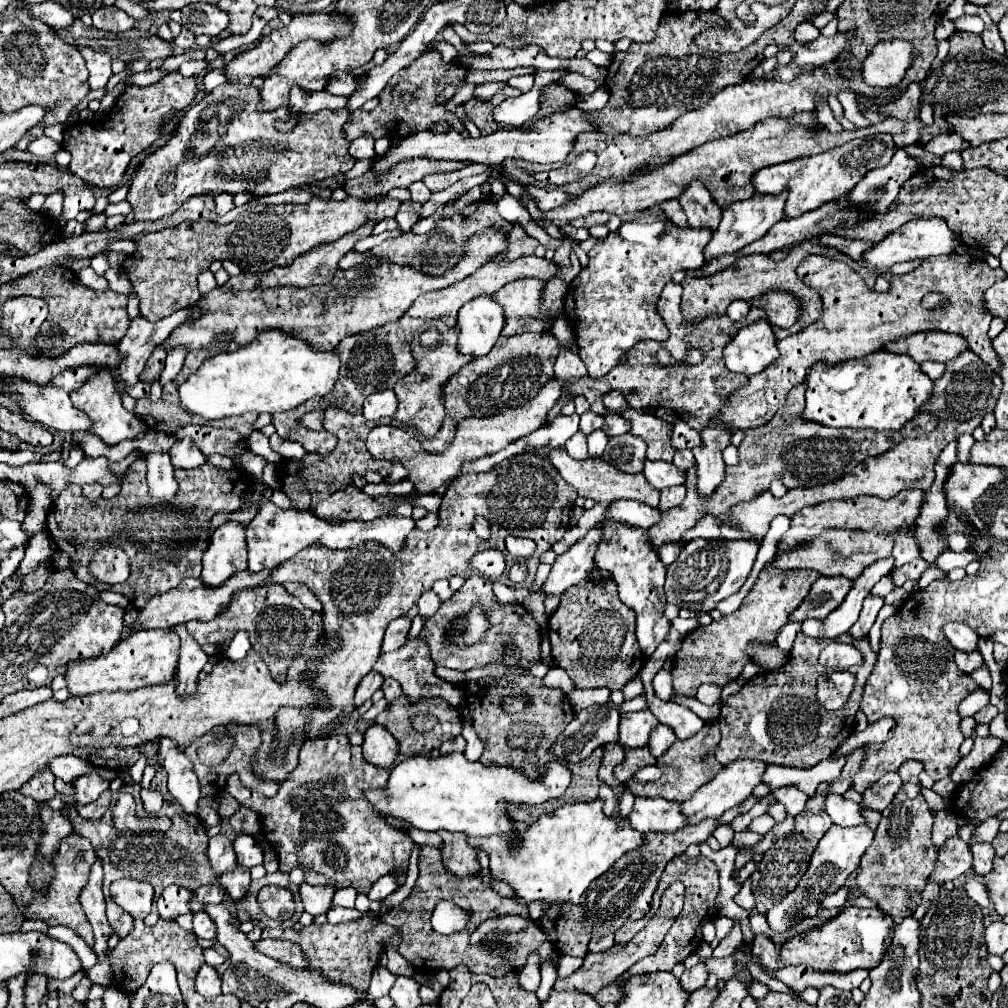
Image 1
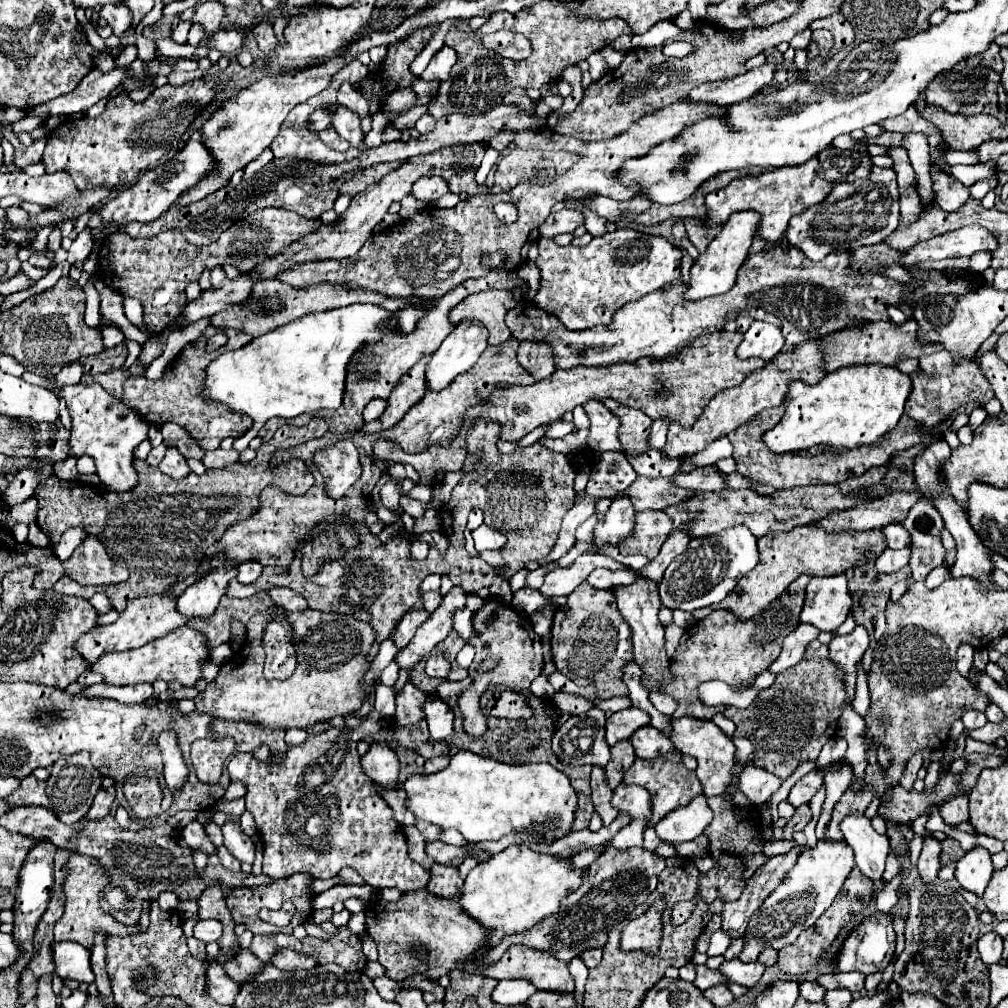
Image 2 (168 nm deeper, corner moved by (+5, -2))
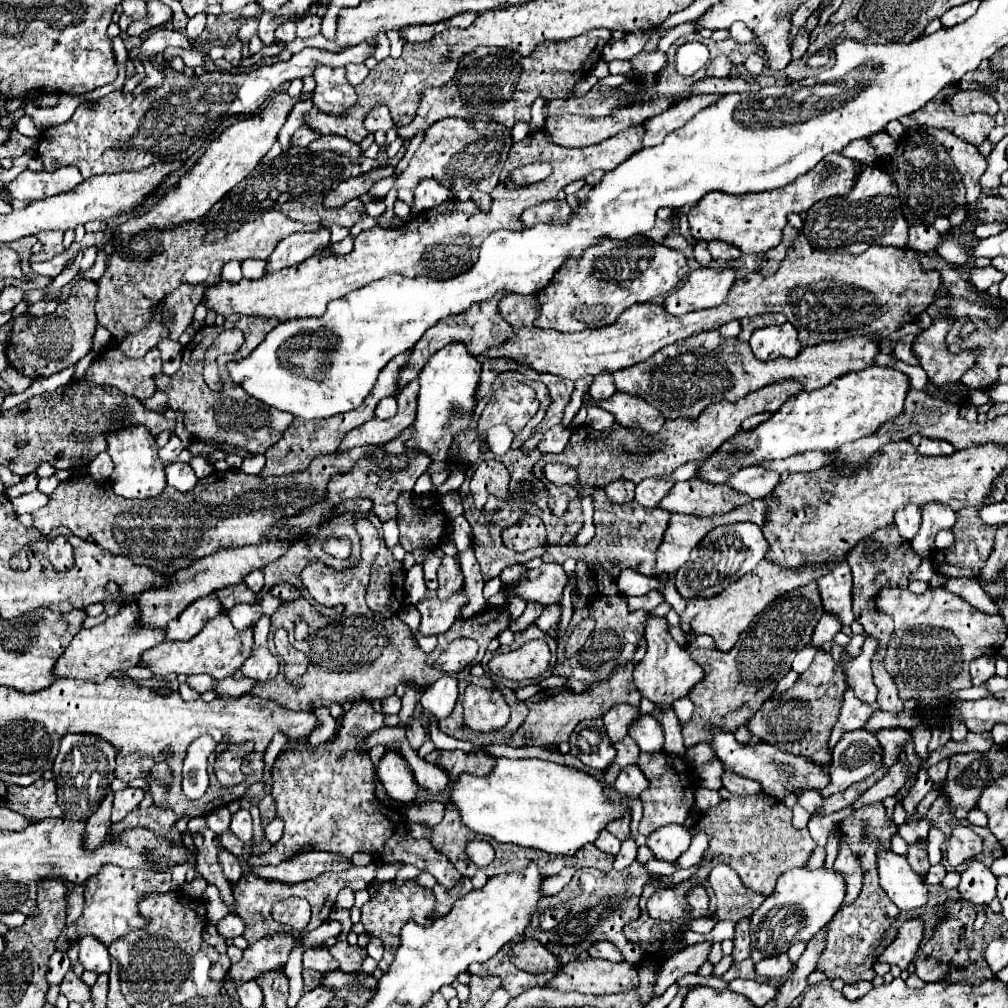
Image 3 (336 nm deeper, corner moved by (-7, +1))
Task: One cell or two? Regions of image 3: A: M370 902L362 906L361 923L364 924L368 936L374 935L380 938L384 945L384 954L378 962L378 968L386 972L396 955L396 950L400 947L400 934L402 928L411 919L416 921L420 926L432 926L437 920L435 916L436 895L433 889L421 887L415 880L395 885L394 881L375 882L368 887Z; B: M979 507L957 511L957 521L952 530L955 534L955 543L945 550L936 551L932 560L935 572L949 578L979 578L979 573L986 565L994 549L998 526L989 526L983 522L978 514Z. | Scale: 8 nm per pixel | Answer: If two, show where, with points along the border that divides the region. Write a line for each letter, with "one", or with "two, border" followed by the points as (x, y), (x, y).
A: one
B: one

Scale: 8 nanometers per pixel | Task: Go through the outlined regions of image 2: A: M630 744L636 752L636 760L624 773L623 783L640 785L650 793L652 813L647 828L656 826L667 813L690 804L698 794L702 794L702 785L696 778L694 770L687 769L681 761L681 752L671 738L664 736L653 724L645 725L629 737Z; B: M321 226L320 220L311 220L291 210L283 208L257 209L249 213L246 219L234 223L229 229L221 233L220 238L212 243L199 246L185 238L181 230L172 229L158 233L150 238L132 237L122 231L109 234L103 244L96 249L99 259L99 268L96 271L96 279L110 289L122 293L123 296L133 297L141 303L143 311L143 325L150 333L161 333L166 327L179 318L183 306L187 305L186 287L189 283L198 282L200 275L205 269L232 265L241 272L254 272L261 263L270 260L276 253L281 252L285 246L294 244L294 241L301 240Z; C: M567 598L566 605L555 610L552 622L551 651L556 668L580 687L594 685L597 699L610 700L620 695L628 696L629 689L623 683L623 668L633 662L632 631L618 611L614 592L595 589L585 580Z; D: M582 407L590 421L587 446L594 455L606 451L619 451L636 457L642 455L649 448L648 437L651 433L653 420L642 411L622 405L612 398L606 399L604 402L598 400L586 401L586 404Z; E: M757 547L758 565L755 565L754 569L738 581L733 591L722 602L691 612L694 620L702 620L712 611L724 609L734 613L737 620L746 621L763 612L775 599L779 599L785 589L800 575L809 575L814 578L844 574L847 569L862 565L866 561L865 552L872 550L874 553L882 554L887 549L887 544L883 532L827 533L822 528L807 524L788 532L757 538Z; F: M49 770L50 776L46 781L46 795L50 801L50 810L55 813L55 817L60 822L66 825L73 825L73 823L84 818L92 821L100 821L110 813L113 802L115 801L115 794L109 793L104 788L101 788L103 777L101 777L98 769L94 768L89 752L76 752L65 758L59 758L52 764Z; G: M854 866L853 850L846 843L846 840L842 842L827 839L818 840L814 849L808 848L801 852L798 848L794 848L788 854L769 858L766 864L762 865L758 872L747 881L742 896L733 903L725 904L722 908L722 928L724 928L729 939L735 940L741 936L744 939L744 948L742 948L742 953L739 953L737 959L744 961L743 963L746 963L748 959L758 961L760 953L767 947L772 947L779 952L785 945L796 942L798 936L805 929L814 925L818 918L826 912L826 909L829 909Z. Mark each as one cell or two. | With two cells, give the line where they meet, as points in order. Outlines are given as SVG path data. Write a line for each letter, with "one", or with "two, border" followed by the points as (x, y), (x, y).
A: two, border (677, 751), (670, 751), (654, 758), (637, 758)
B: one
C: one
D: two, border (603, 402), (618, 419), (617, 439), (623, 451)
E: one
F: two, border (101, 788), (93, 798), (85, 818)
G: two, border (801, 852), (777, 887), (749, 917), (743, 935)

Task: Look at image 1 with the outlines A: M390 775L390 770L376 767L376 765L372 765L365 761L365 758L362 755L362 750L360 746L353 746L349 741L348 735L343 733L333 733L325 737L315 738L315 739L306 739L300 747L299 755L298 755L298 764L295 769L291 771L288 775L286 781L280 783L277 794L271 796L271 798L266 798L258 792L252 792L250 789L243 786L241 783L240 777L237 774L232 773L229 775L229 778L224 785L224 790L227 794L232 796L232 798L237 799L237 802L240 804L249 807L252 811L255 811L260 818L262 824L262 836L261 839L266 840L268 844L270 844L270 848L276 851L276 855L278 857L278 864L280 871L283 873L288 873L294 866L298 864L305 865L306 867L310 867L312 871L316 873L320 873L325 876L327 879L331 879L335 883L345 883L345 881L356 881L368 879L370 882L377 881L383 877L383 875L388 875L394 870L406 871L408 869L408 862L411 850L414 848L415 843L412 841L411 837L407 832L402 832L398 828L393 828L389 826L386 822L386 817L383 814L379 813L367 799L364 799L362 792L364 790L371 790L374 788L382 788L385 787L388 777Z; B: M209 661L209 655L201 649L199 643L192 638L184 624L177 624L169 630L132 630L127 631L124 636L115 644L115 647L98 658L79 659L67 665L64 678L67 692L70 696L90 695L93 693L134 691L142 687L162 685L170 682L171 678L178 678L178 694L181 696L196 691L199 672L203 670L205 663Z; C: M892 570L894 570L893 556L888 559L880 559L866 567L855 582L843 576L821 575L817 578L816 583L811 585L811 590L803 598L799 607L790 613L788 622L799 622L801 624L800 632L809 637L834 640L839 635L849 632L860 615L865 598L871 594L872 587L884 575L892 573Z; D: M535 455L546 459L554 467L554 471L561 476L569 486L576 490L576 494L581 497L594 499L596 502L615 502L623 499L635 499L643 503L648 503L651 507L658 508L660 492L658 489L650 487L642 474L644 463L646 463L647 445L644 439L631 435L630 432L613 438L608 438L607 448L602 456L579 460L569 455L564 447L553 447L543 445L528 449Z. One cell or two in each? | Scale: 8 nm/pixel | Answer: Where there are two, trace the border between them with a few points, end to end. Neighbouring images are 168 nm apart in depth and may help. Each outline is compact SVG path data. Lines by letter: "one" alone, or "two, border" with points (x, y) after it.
A: one
B: two, border (172, 628), (179, 639), (175, 676)
C: two, border (853, 581), (844, 598), (823, 618), (807, 618), (801, 624)
D: two, border (601, 458), (604, 458), (625, 472), (641, 473)

